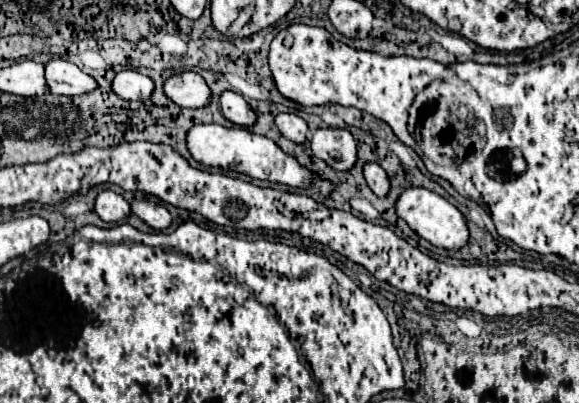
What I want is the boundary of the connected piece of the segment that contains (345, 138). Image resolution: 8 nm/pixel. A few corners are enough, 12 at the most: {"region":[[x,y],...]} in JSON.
{"region":[[318,129],[312,153],[334,171],[356,165],[356,141],[346,129]]}

